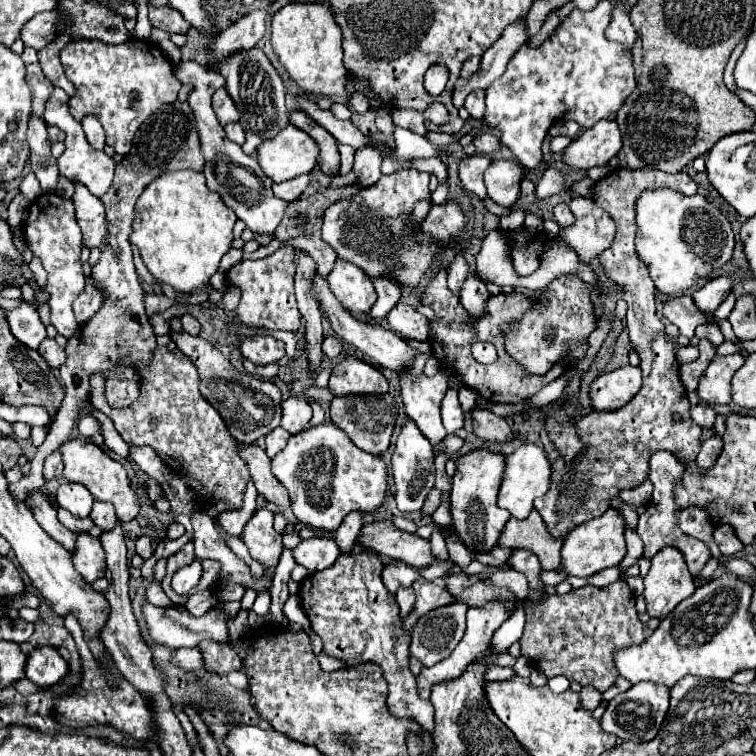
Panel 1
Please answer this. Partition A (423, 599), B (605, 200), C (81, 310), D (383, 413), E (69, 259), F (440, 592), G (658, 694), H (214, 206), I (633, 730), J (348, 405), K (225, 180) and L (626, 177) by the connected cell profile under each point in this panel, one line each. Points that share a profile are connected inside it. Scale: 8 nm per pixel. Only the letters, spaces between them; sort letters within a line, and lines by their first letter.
A F
B L
C
D J
E
G I
H
K

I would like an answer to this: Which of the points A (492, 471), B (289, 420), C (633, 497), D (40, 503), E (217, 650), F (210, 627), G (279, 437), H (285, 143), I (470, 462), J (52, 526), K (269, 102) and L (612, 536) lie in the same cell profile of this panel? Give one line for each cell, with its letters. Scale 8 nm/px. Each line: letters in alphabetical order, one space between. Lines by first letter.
A I
B
C
D J
E
F
G
H
K
L

